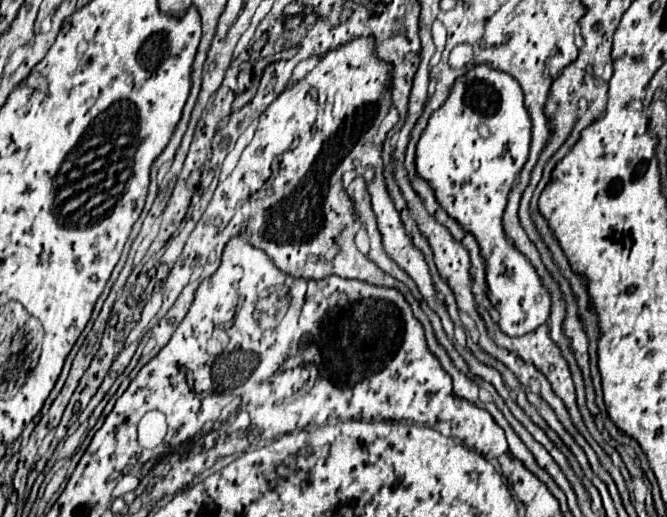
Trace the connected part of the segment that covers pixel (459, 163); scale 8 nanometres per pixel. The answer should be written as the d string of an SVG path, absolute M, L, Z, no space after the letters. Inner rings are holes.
M476 64L458 76L452 84L452 90L442 104L428 118L428 124L416 144L416 174L428 182L434 190L438 204L454 218L462 230L470 232L486 264L486 286L488 300L498 312L498 326L508 336L522 336L536 330L546 322L550 312L550 294L540 284L530 262L508 242L502 230L502 212L506 208L508 192L528 158L530 148L530 116L522 102L524 94L520 84L506 72L498 72L488 64ZM480 124L486 124L486 132L480 130Z

